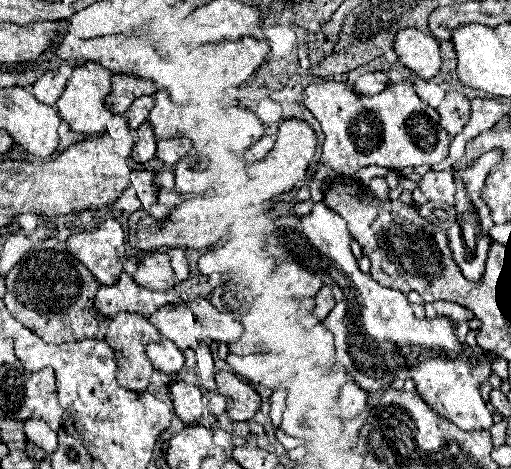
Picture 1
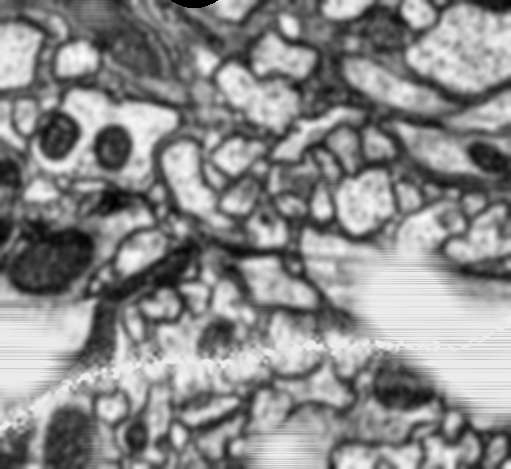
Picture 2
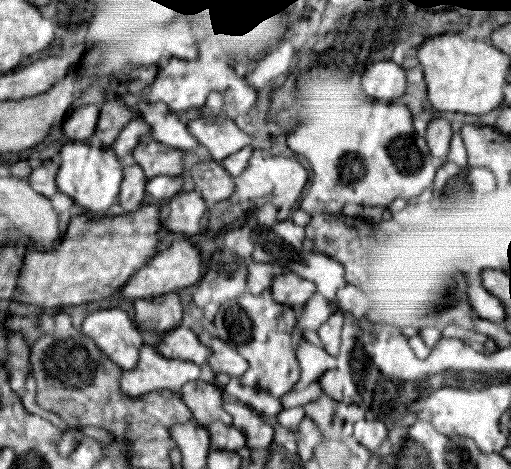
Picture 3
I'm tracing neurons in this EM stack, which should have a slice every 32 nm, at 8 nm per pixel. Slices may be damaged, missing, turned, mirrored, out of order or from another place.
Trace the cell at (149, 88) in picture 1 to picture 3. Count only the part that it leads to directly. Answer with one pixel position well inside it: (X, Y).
(115, 116)

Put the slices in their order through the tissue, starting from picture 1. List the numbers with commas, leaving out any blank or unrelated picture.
1, 2, 3

